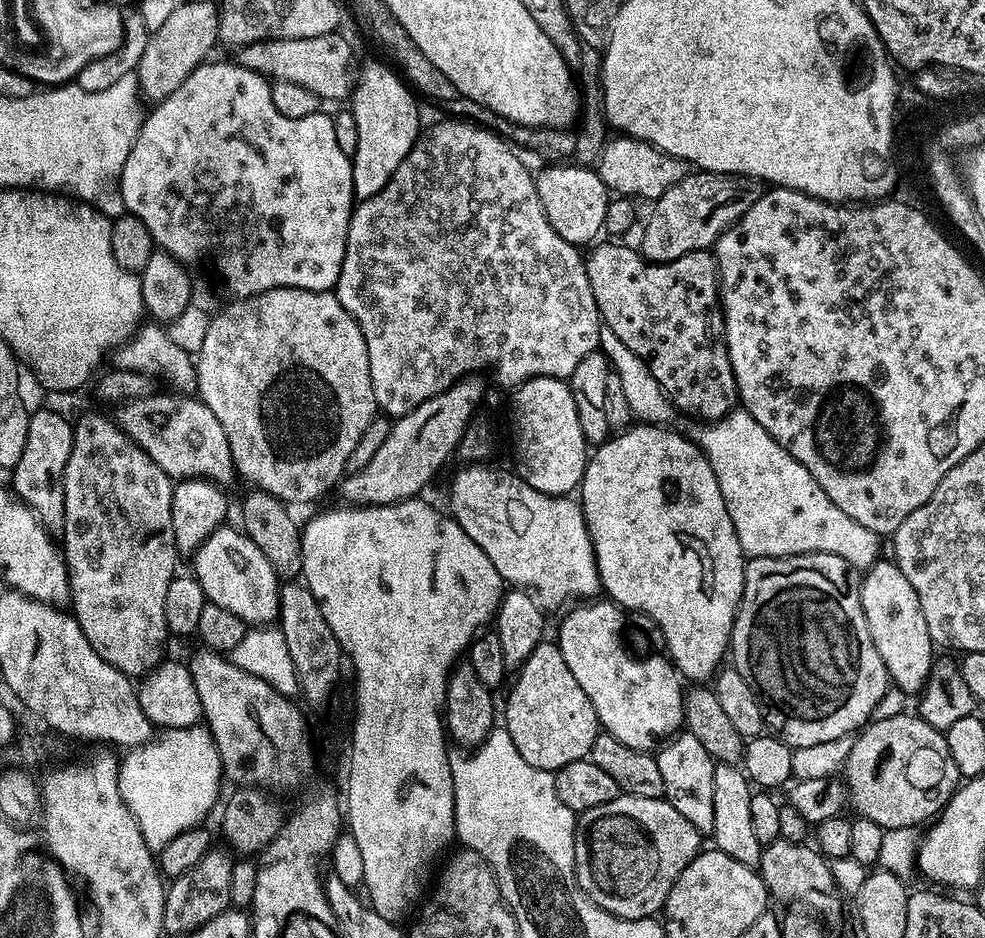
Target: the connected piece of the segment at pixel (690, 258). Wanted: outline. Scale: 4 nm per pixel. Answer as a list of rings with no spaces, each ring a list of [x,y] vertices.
[[[624,242],[608,243],[612,244],[597,243],[595,247],[591,249],[593,252],[590,254],[587,253],[584,261],[586,274],[590,278],[590,290],[594,294],[594,302],[600,311],[603,327],[614,330],[614,334],[618,334],[618,338],[622,338],[622,342],[627,348],[634,350],[634,354],[638,354],[644,359],[646,366],[650,370],[650,374],[654,374],[658,386],[662,386],[662,390],[667,394],[668,399],[672,401],[677,413],[685,412],[688,416],[697,416],[697,421],[700,422],[715,422],[727,416],[729,412],[737,407],[738,397],[736,394],[734,370],[730,366],[728,347],[726,346],[726,338],[724,337],[724,306],[720,303],[720,272],[716,269],[715,255],[708,250],[691,252],[677,260],[654,264],[645,260],[635,247],[627,248]]]

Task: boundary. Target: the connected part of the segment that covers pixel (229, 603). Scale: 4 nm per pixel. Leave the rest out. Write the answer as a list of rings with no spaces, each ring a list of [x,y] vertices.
[[[222,526],[194,553],[194,575],[204,591],[205,601],[238,614],[249,626],[272,626],[280,619],[281,579],[266,562],[266,554],[254,546],[239,527]]]

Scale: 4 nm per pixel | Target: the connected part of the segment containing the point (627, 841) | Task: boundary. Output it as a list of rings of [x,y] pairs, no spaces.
[[[618,795],[602,806],[579,813],[576,822],[576,884],[602,910],[623,920],[647,920],[661,911],[670,886],[702,851],[702,834],[661,798],[634,798]]]

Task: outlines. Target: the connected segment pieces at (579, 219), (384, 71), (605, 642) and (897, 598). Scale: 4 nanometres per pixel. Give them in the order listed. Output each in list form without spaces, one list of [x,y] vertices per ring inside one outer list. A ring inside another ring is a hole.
[[[569,162],[561,168],[544,168],[540,173],[537,171],[534,179],[542,210],[550,226],[554,226],[556,233],[566,242],[577,246],[588,243],[591,245],[597,239],[595,236],[604,232],[610,189],[604,184],[595,167],[581,167]]]
[[[376,60],[361,68],[359,65],[350,97],[350,111],[354,114],[354,122],[358,122],[358,146],[350,157],[357,201],[369,200],[378,194],[378,190],[390,182],[394,170],[398,170],[398,166],[416,145],[422,127],[420,128],[420,108],[415,99],[417,97],[413,89],[405,83],[395,67],[387,68]]]
[[[607,598],[580,602],[568,611],[563,613],[558,637],[562,658],[566,658],[566,666],[570,666],[570,674],[574,674],[578,686],[586,690],[586,698],[590,698],[594,706],[601,729],[639,752],[655,749],[658,742],[677,735],[684,722],[686,688],[671,659],[648,654],[652,656],[635,660],[624,652],[620,635],[624,624],[626,628],[626,616]]]
[[[881,558],[863,573],[860,597],[874,650],[878,650],[886,666],[889,681],[905,694],[923,692],[928,675],[932,673],[934,645],[930,638],[930,626],[926,626],[926,618],[918,602],[918,594],[914,594],[914,586],[910,586],[906,574],[902,574],[896,563]]]

